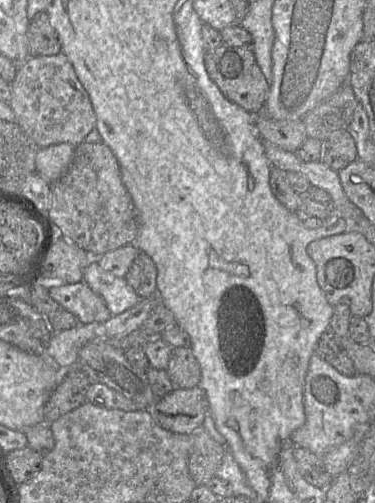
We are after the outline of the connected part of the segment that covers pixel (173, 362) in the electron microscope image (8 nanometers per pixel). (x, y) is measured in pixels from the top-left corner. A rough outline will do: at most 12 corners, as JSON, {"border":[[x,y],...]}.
{"border":[[190,347],[172,348],[167,374],[174,388],[192,388],[201,368]]}

